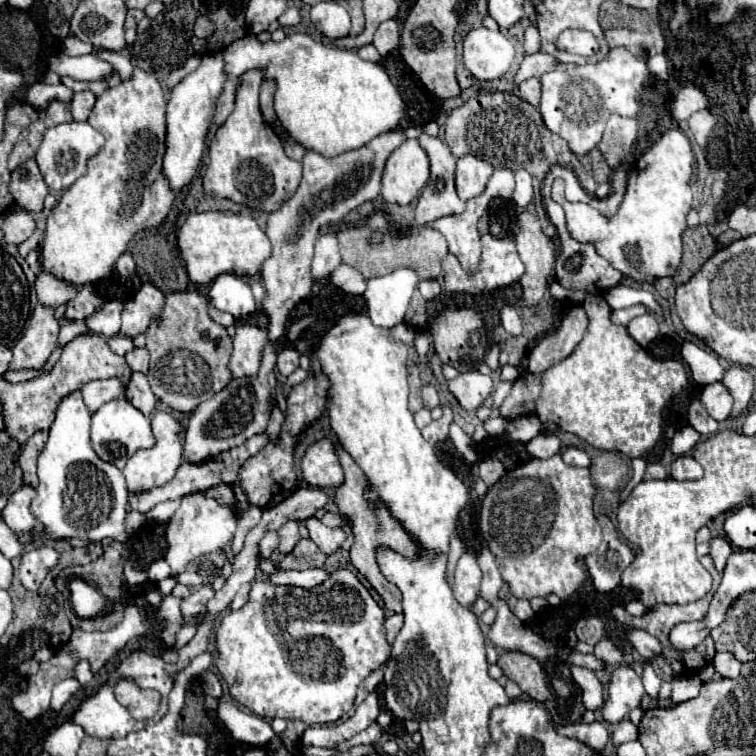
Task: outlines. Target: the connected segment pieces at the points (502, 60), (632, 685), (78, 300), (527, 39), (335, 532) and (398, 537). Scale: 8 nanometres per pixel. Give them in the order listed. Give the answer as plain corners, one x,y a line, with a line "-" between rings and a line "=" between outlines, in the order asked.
474,28
464,38
464,64
478,80
502,78
514,60
516,48
500,30
=
618,666
612,672
608,700
604,702
604,720
606,722
622,722
630,710
638,708
644,696
642,678
630,666
=
84,286
84,288
76,294
76,298
72,298
72,300
66,302
64,318
70,318
70,320
74,320
74,318
84,318
84,316
88,316
88,314
96,308
96,304
98,304
98,296
96,296
94,288
92,288
92,286
=
530,26
524,34
524,54
536,54
540,52
540,34
534,26
=
308,518
306,524
308,524
308,530
310,530
310,538
328,556
334,554
340,548
340,544
346,540
346,534
344,534
342,528
328,528
318,518
=
338,446
336,450
340,454
340,464
344,468
344,474
346,474
346,480
342,486
336,488
336,504
340,508
340,514
342,516
348,516
352,520
352,526
354,526
354,544
350,548
350,560
352,564
356,566
356,570
372,584
372,588
380,594
380,598
384,600
384,606
392,612
402,612
402,598
400,598
400,590
396,590
396,586
392,586
384,574
380,574
380,568
376,566
376,546
380,544
386,544
386,546
392,546
394,550
400,550
402,554
416,554
416,542
412,542
412,536
388,514
388,510
384,506
378,506
376,510
372,510
368,506
368,500
364,500
364,488
368,486
366,484
366,478
362,474
362,470
356,466
356,462
352,462
352,456
342,448

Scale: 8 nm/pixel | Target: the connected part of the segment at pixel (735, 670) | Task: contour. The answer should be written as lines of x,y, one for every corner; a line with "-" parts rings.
718,652
716,658
712,660
714,670
722,676
722,678
738,678
740,676
740,662
736,662
736,658
732,658
732,654
728,652

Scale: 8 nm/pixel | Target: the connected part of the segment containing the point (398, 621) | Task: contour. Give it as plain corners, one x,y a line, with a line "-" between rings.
392,614
390,618
386,618
386,622
384,622
384,628
386,628
386,640
388,640
390,644
394,642
394,638
396,638
396,634
400,632
402,624
404,624
404,620
402,620
402,614

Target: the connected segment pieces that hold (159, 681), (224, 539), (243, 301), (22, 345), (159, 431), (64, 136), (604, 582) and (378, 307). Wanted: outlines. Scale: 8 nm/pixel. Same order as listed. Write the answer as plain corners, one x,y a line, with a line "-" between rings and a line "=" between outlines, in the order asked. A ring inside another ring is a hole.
134,652
116,668
116,674
118,678
132,680
142,690
158,690
162,694
162,706
154,722
166,714
166,700
178,674
178,668
174,664
166,664
162,658
146,652
=
198,492
192,496
184,496
180,508
170,518
170,524
166,528
166,540
168,540
166,562
170,564
172,570
170,576
178,576
184,570
188,570
188,564
202,554
226,548
232,542
234,532
236,532
236,512
218,504
214,498
206,498
=
220,274
208,288
208,300
214,308
230,312
234,318
244,318
256,310
252,290
244,278
=
36,306
24,336
12,348
14,358
10,370
44,370
58,342
60,324
54,318
54,308
=
156,412
152,416
152,434
154,434
154,446
152,448
144,448
144,450
138,450
126,464
124,468
124,476
126,476
126,482
128,482
128,492
130,494
140,494
140,492
146,492
146,490
152,490
152,488
158,488
158,486
164,486
166,482
170,482
182,462
182,448
184,448
184,442
178,434
184,432
184,424
172,416
172,414
166,414
166,412
=
68,122
68,124
58,124
48,128
36,152
36,162
40,166
40,172
48,188
56,192
70,188
82,174
86,174
88,160
96,156
102,146
104,146
104,136
98,130
94,130
88,122
=
598,516
598,524
602,526
602,544
596,552
584,558
588,566
588,574
598,592
610,592
620,584
622,570
632,562
632,548
622,542
620,532
610,522
608,516
=
398,268
386,276
370,278
364,290
370,320
382,328
402,324
416,286
418,274
412,268

